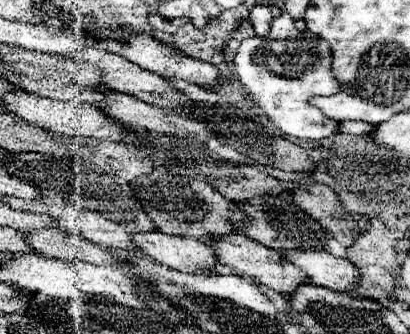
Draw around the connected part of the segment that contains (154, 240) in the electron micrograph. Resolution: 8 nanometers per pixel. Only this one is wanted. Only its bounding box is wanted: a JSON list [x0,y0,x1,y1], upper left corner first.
[133,231,215,269]

